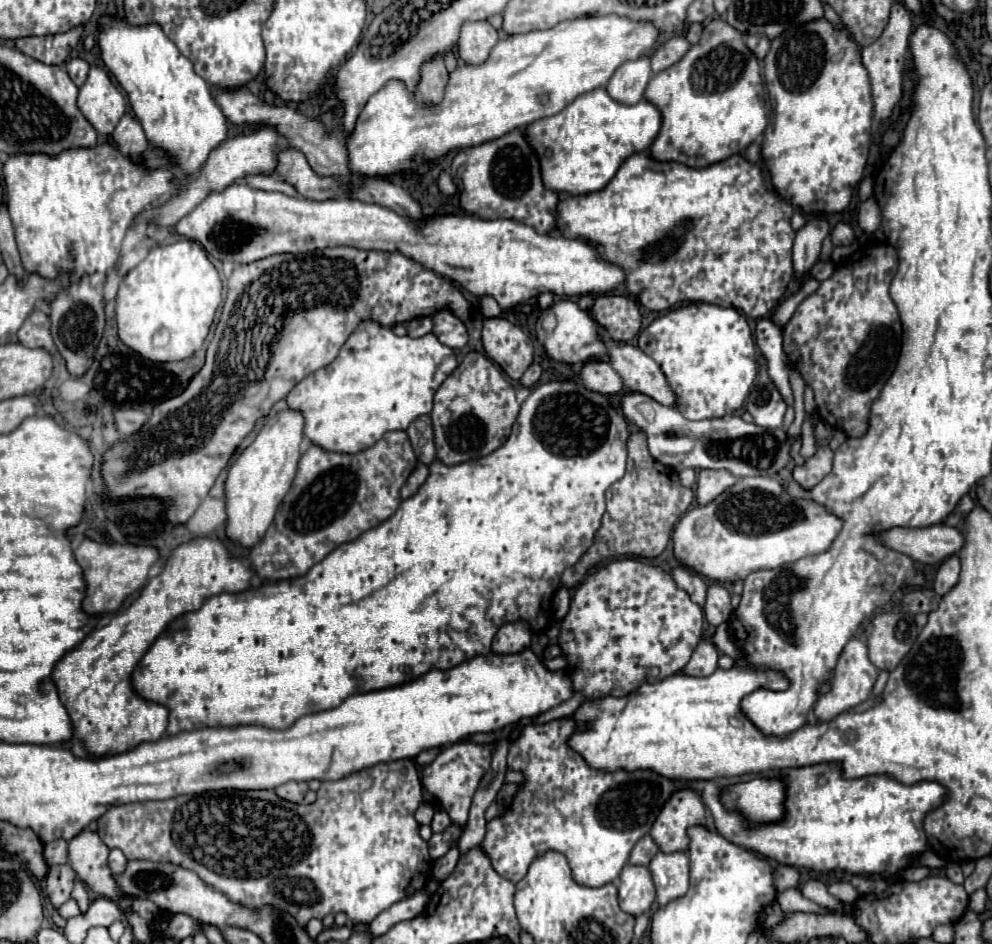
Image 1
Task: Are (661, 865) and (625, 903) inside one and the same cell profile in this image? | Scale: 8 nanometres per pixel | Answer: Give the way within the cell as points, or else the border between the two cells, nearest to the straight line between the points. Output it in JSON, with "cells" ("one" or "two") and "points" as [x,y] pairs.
{"cells":"two","points":[[648,866],[648,870],[651,872],[655,884],[656,903]]}

